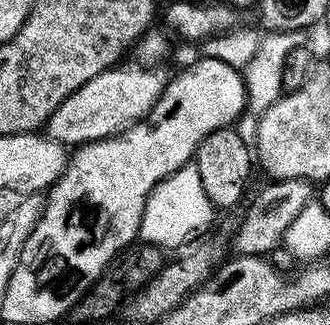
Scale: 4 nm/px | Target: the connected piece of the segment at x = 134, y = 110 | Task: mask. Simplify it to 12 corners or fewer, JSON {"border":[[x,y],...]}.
{"border":[[117,64],[50,116],[65,148],[110,138],[148,117],[170,74]]}

